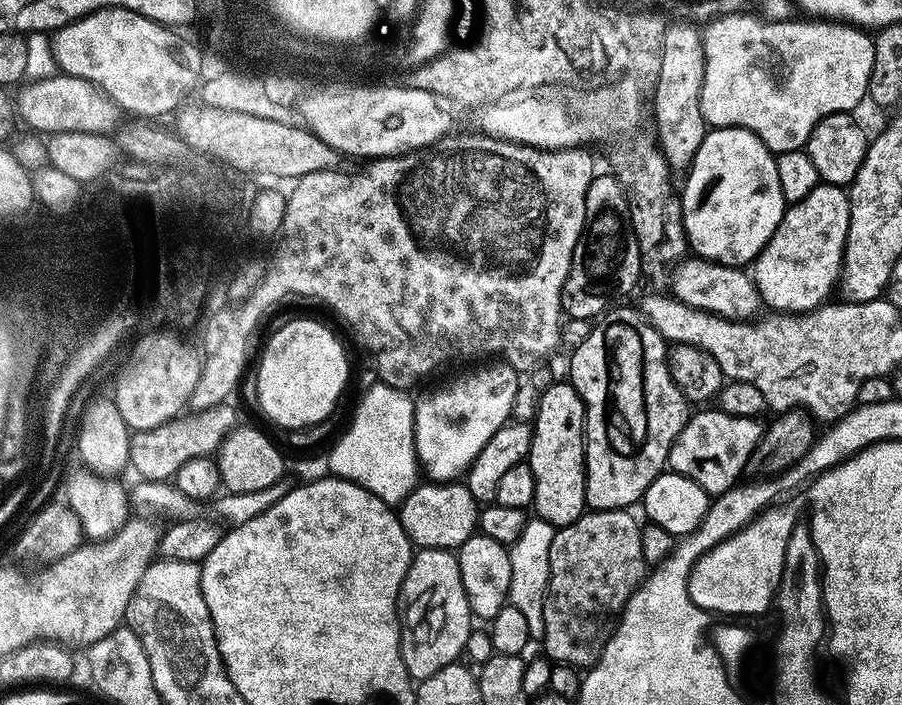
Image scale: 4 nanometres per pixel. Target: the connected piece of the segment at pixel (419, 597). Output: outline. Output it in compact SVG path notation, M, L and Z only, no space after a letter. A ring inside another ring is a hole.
M422 548L413 555L412 565L404 584L400 588L400 653L413 681L419 682L438 674L446 666L457 663L461 659L464 647L472 636L474 617L472 607L466 598L466 590L462 586L462 574L456 561L457 553L447 548Z

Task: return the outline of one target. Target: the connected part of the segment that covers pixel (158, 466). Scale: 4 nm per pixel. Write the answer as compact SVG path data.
M231 403L210 406L201 412L189 411L175 420L168 420L162 426L154 426L145 432L136 432L130 439L128 463L131 471L136 471L141 481L171 481L182 462L190 458L212 456L219 449L221 441L237 427L236 412Z

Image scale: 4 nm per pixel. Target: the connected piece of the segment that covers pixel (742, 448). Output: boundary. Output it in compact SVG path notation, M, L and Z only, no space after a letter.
M696 410L689 415L683 430L672 443L667 467L698 482L709 497L715 498L729 492L741 479L740 471L748 468L748 459L754 454L762 435L762 424L759 424L759 419L734 417L721 410L700 411L704 410Z

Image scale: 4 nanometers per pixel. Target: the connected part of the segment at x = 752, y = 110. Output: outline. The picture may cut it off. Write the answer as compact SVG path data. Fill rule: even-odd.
M759 15L726 16L713 21L703 29L704 37L704 86L700 95L700 104L703 106L704 119L712 128L745 128L750 130L773 154L786 151L798 151L808 143L810 134L822 118L839 112L851 113L852 108L859 106L868 96L868 83L874 70L874 54L876 41L867 31L854 28L843 22L817 22L812 18L791 18L782 22L770 22L760 19Z

